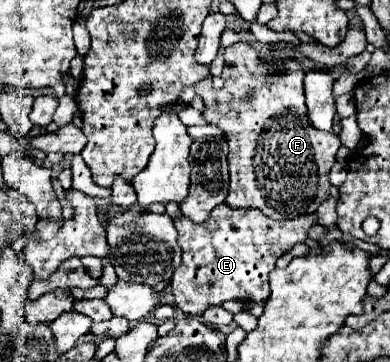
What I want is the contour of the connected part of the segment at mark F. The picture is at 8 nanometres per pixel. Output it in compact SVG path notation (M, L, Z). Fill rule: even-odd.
M247 43L229 45L223 55L225 55L225 69L223 69L223 75L221 75L221 77L225 79L223 89L215 91L215 89L211 89L211 87L201 87L201 85L197 85L195 91L197 91L197 95L201 95L203 101L205 101L205 111L203 111L205 119L207 119L209 123L221 127L221 129L225 131L225 137L227 137L227 143L229 143L229 173L231 173L231 181L229 181L229 195L227 195L225 203L227 203L231 209L259 209L259 211L263 211L263 215L267 215L267 217L271 217L271 219L279 219L279 221L283 221L283 219L295 219L295 217L301 217L301 215L315 213L317 207L329 197L329 187L331 187L331 183L329 183L329 171L331 171L331 167L333 167L333 163L335 163L335 155L337 155L337 151L339 151L339 147L341 147L341 141L339 141L339 137L335 137L333 133L313 131L313 127L309 127L309 119L307 119L307 115L305 115L305 95L303 95L303 77L305 77L305 73L303 73L303 69L301 69L301 63L295 61L295 59L287 59L287 61L283 63L283 73L271 75L271 73L269 73L269 65L273 65L273 63L263 63L263 61L257 57L257 51L255 51L251 45L247 45Z

